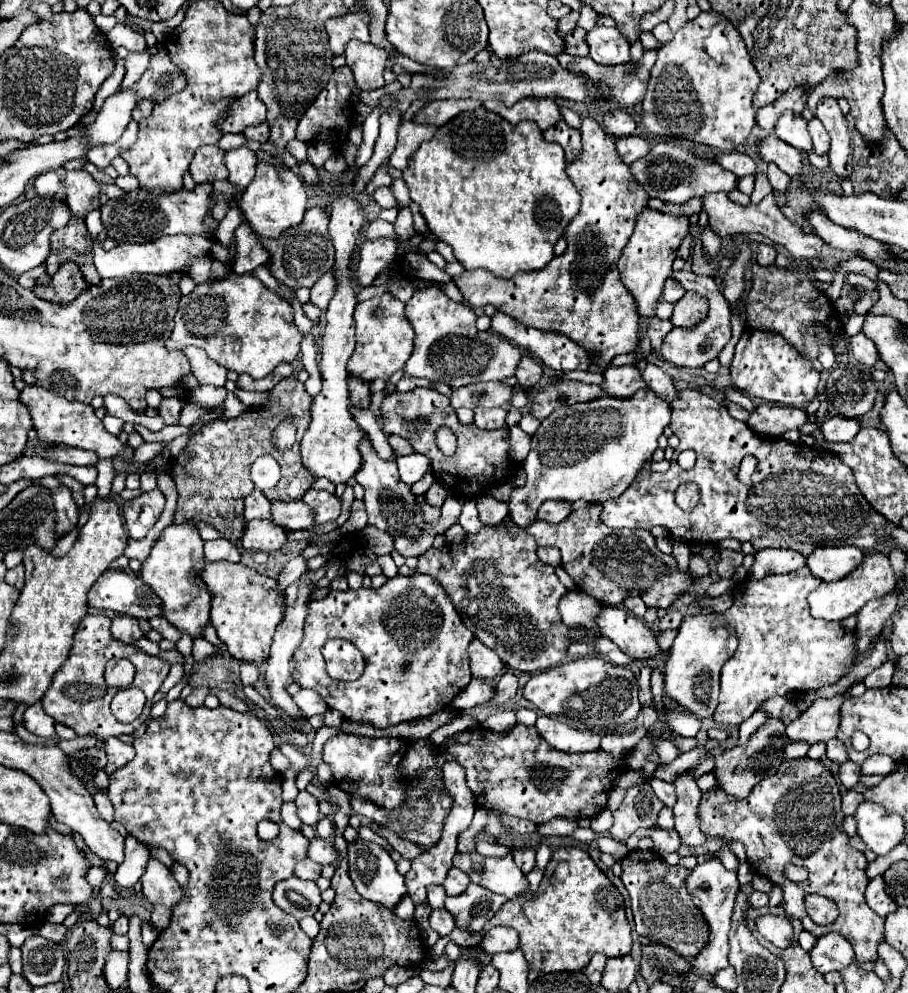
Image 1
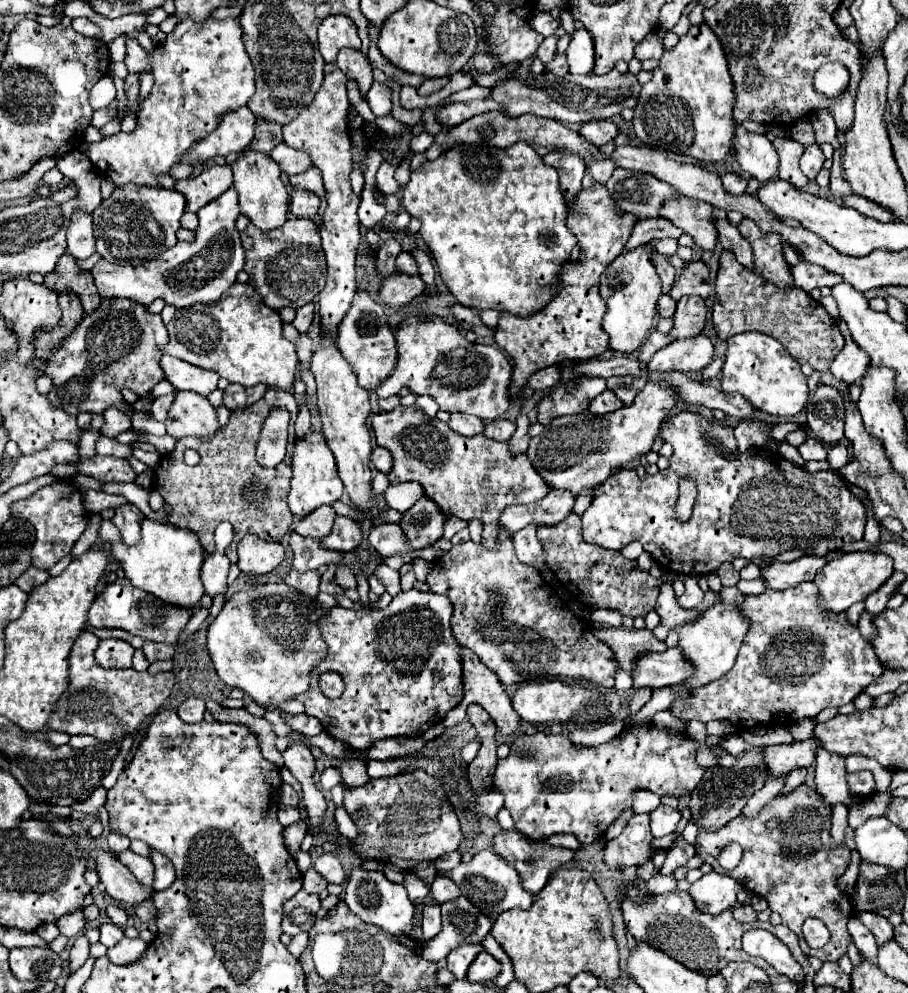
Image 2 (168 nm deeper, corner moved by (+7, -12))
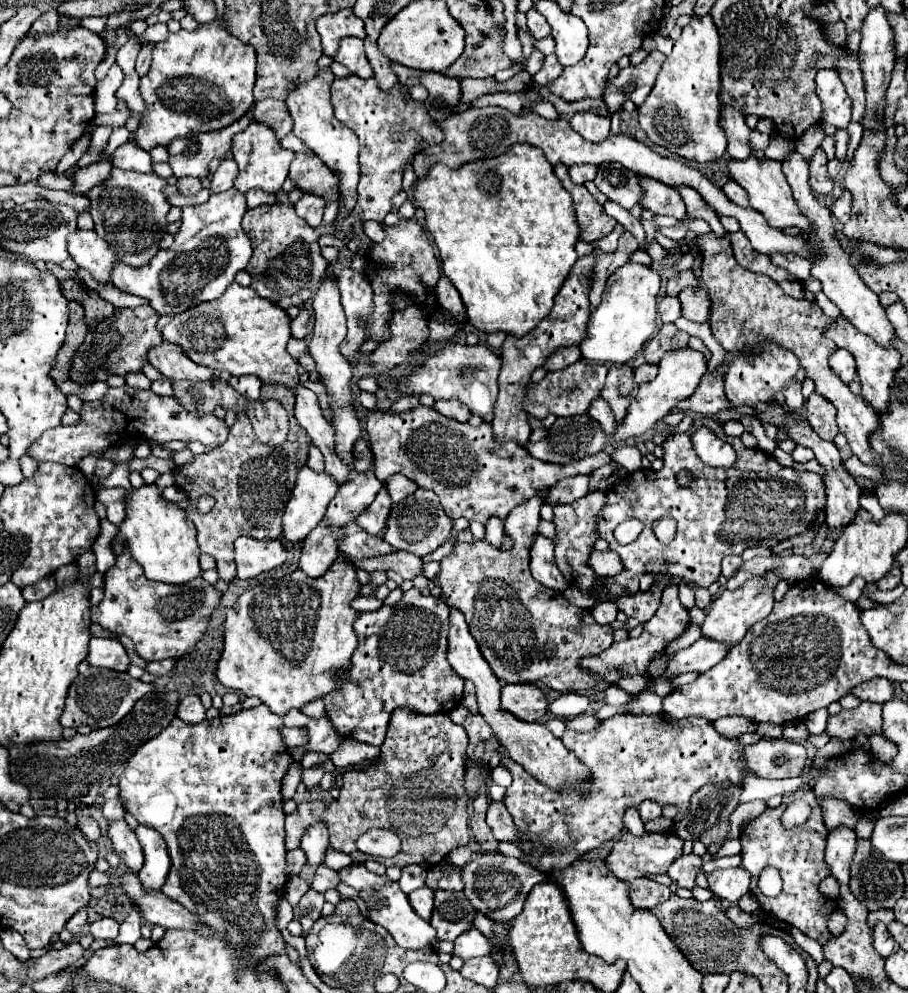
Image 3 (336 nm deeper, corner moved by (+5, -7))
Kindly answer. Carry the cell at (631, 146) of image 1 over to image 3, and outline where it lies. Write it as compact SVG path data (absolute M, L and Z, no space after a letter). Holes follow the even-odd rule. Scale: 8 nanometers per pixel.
M577 165L577 167L569 167L569 177L573 183L583 185L585 181L593 181L593 173L597 173L595 165Z

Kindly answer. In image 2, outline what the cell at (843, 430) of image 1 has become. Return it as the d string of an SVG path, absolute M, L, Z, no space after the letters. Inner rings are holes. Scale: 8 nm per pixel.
M813 436L807 438L801 446L799 452L803 456L803 460L825 460L827 458L827 446L819 440L815 440Z

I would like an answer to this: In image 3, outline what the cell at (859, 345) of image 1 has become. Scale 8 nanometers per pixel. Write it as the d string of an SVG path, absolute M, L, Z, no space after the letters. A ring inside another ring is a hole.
M835 351L829 357L829 367L835 371L835 375L843 381L843 383L851 383L855 379L855 359L853 355L849 355L849 351Z

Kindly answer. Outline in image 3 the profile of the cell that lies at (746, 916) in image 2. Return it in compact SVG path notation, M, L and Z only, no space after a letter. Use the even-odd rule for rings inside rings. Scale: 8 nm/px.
M733 903L733 905L727 905L725 913L727 913L727 917L729 917L737 927L751 927L751 925L755 925L755 919L753 919L751 915L743 913L735 903Z

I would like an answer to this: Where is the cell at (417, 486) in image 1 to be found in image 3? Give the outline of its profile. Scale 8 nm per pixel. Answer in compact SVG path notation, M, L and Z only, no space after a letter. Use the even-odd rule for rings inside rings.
M393 475L393 477L389 477L389 479L385 481L385 487L387 487L393 503L399 503L401 499L405 499L407 495L411 495L411 493L417 489L417 485L415 485L411 479L405 479L403 475Z

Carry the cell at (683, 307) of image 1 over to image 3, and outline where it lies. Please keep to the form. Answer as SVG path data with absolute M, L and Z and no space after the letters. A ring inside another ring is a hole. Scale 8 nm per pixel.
M687 287L687 289L683 289L679 293L679 301L681 301L681 309L683 309L685 319L697 321L697 323L709 321L711 301L709 301L707 289L703 289L703 287Z

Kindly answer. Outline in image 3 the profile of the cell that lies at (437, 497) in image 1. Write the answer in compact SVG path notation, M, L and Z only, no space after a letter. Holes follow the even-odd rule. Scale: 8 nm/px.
M417 489L401 503L393 503L387 525L383 529L383 539L397 549L425 557L451 537L451 529L453 529L453 519L443 511L437 495L427 489Z

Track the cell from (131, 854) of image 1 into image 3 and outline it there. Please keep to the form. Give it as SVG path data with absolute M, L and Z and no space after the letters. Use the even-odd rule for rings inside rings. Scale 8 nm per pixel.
M107 799L107 801L103 803L103 815L105 815L105 819L109 819L109 821L113 821L113 819L123 819L123 817L125 817L125 809L123 809L123 805L121 805L119 799Z

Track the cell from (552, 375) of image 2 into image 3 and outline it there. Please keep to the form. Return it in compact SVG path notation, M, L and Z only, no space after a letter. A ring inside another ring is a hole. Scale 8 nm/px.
M571 345L571 347L561 347L561 349L557 349L553 355L549 355L549 359L545 361L545 369L547 369L547 371L559 371L559 369L563 369L563 367L567 367L567 365L577 363L579 359L581 359L579 347L575 347L575 345Z

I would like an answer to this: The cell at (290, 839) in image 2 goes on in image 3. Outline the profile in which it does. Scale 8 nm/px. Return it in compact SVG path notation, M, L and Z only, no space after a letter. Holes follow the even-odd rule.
M395 709L389 721L381 755L365 769L351 769L343 773L343 789L337 801L329 805L319 801L299 803L293 813L285 817L287 849L297 849L303 833L317 821L325 823L331 833L331 847L347 853L355 863L365 863L367 855L359 853L355 841L361 833L381 827L399 835L401 851L383 865L405 867L417 863L425 869L439 865L459 845L467 845L467 801L465 791L467 765L467 735L457 727L449 715L421 715L411 709ZM421 761L443 761L443 767L427 765L423 773Z

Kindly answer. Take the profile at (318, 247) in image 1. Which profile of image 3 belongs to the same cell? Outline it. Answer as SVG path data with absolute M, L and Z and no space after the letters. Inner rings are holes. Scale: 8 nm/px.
M275 203L249 209L243 217L243 231L253 245L253 257L245 271L253 277L251 287L263 299L279 305L281 309L289 309L291 305L303 305L315 295L327 273L327 261L319 251L317 229L297 217L293 207Z

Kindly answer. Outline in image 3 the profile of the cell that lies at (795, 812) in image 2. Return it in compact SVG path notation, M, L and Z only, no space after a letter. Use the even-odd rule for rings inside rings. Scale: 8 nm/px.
M801 789L799 797L809 801L809 805L813 809L811 817L803 825L793 827L793 829L785 829L781 825L781 821L771 821L771 815L759 815L751 823L747 823L747 827L743 829L745 835L741 835L741 845L743 845L741 867L751 873L751 893L757 897L757 901L761 903L761 909L765 913L771 913L779 921L797 927L807 937L825 945L831 939L831 935L827 931L827 919L829 919L829 911L833 911L833 905L835 905L835 901L831 901L831 899L827 899L819 893L819 883L829 875L829 869L823 863L825 839L827 839L829 831L823 823L821 805L819 805L817 797L813 795L813 791L811 789L805 789L805 791ZM767 865L775 867L781 873L781 879L783 879L783 889L773 899L765 897L757 887L759 873Z

